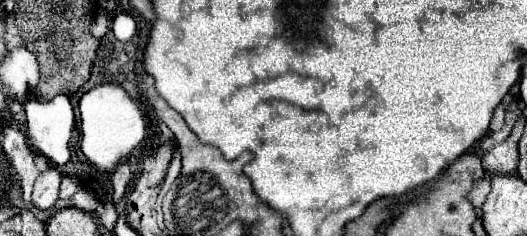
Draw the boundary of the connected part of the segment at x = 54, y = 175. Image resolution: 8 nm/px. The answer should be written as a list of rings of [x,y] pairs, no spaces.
[[[57,169],[43,171],[35,185],[33,185],[33,205],[39,209],[49,209],[55,205],[59,197],[59,185],[61,185],[61,173]]]

